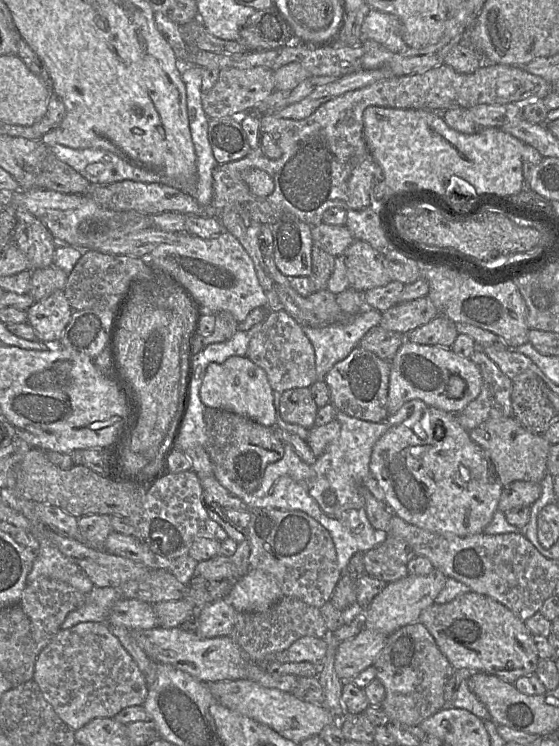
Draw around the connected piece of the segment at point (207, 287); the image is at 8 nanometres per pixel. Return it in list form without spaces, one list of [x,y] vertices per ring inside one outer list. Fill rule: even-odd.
[[[229,232],[210,239],[183,233],[177,242],[159,245],[144,260],[164,281],[176,282],[187,288],[199,303],[202,313],[228,311],[240,323],[254,308],[267,306],[252,259]]]

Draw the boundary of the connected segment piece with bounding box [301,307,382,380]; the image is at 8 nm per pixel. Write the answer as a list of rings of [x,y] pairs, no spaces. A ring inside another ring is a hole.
[[[366,307],[353,315],[348,324],[333,323],[321,328],[301,326],[314,349],[317,380],[324,380],[331,368],[345,359],[372,327],[380,324],[381,313]]]

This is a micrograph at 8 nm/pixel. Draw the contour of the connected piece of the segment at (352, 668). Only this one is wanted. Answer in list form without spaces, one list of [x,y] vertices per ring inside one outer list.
[[[364,627],[356,636],[339,642],[334,662],[337,676],[343,682],[349,681],[374,665],[388,636]]]

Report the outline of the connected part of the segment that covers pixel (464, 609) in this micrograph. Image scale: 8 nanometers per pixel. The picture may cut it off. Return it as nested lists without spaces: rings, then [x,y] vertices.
[[[470,591],[445,604],[434,603],[421,613],[419,621],[432,634],[454,669],[465,668],[493,674],[512,684],[522,676],[535,674],[540,658],[533,642],[533,634],[523,620],[489,596]]]

